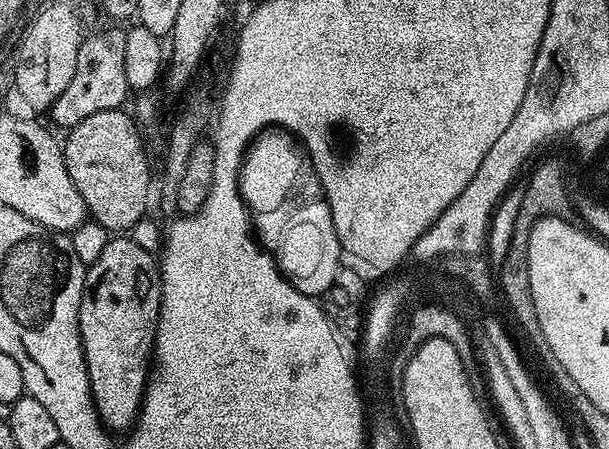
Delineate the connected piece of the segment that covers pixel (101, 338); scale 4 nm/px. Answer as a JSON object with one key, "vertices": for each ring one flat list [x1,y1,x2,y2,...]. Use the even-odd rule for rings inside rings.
{"vertices":[[131,236,112,237,102,250,101,256,91,266,86,267,87,278,83,281,83,303,79,309,79,331,85,364,89,372,91,395,95,410,108,431,130,431,143,405,143,389,147,386,149,363,155,348,155,329,159,319,161,288,156,255,150,254]]}

